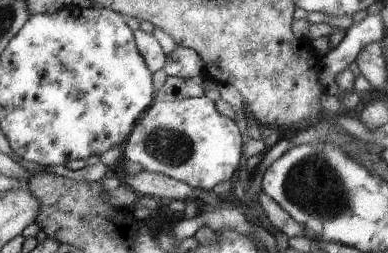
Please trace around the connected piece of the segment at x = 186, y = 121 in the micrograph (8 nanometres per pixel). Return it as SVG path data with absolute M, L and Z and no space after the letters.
M206 95L189 97L171 102L157 102L143 114L143 118L135 125L134 132L127 137L127 144L122 148L121 157L128 158L135 164L141 164L142 170L165 174L175 180L200 189L211 191L215 184L231 179L241 162L241 132L237 124L229 117L219 113L215 101Z

